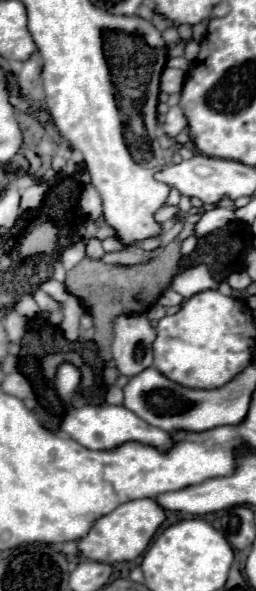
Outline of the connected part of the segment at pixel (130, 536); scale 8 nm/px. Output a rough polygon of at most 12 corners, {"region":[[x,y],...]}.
{"region":[[130,500],[100,516],[76,540],[96,562],[126,562],[144,552],[164,510]]}

